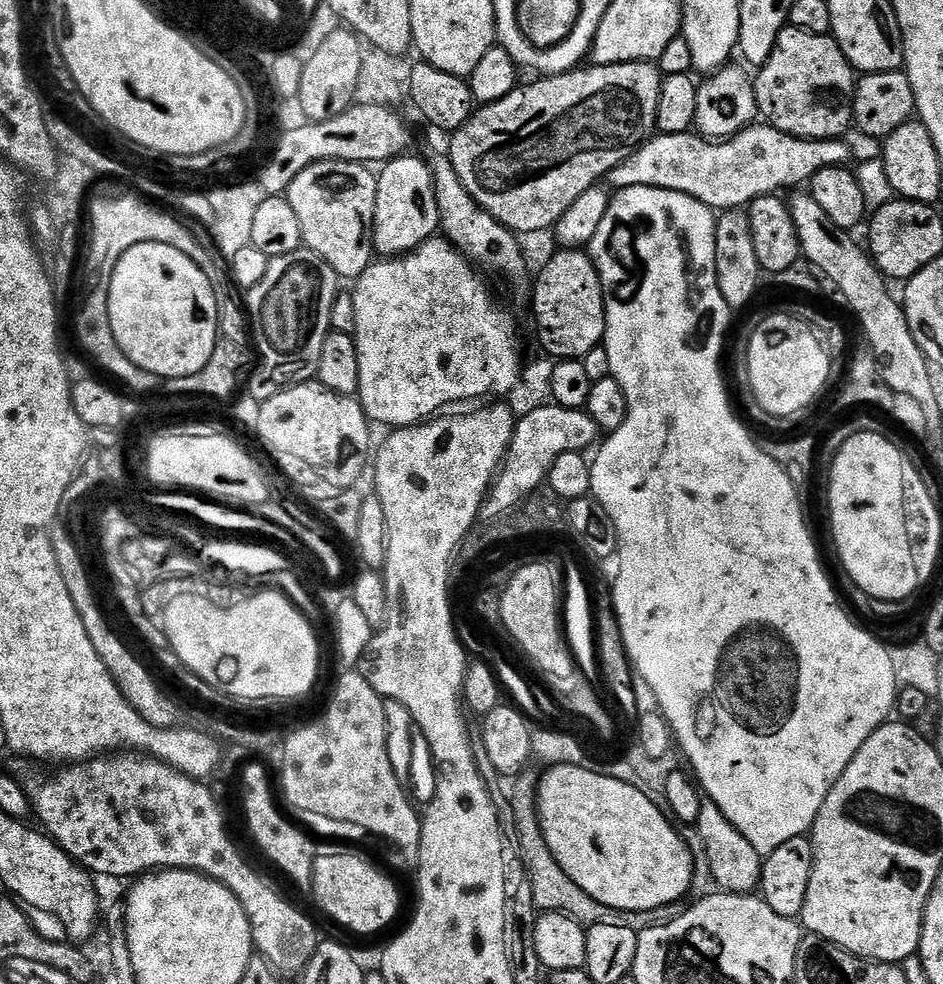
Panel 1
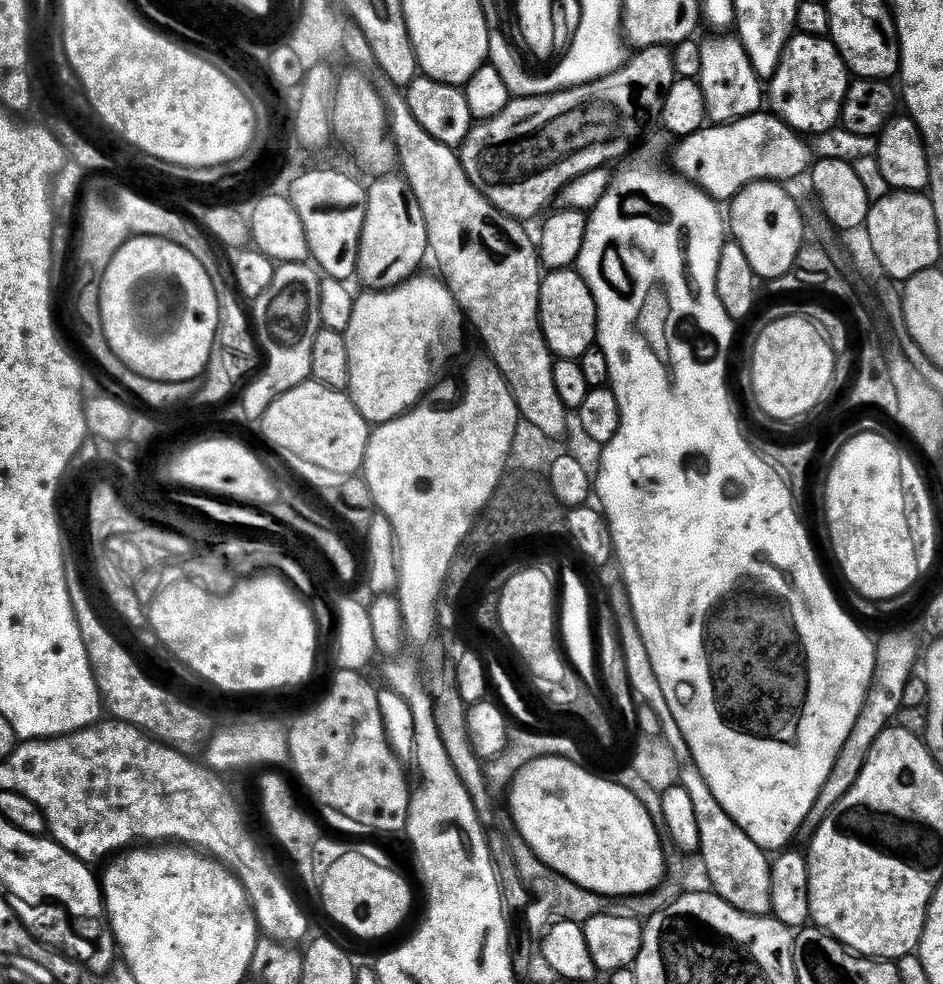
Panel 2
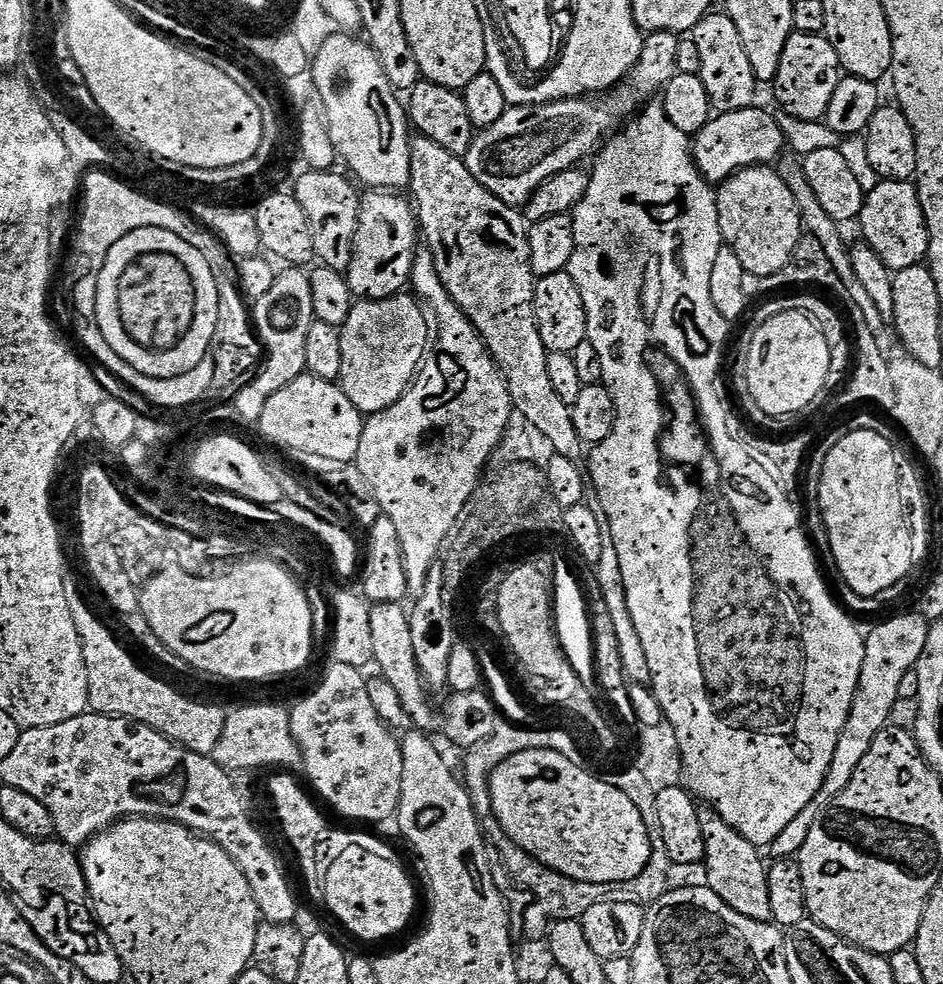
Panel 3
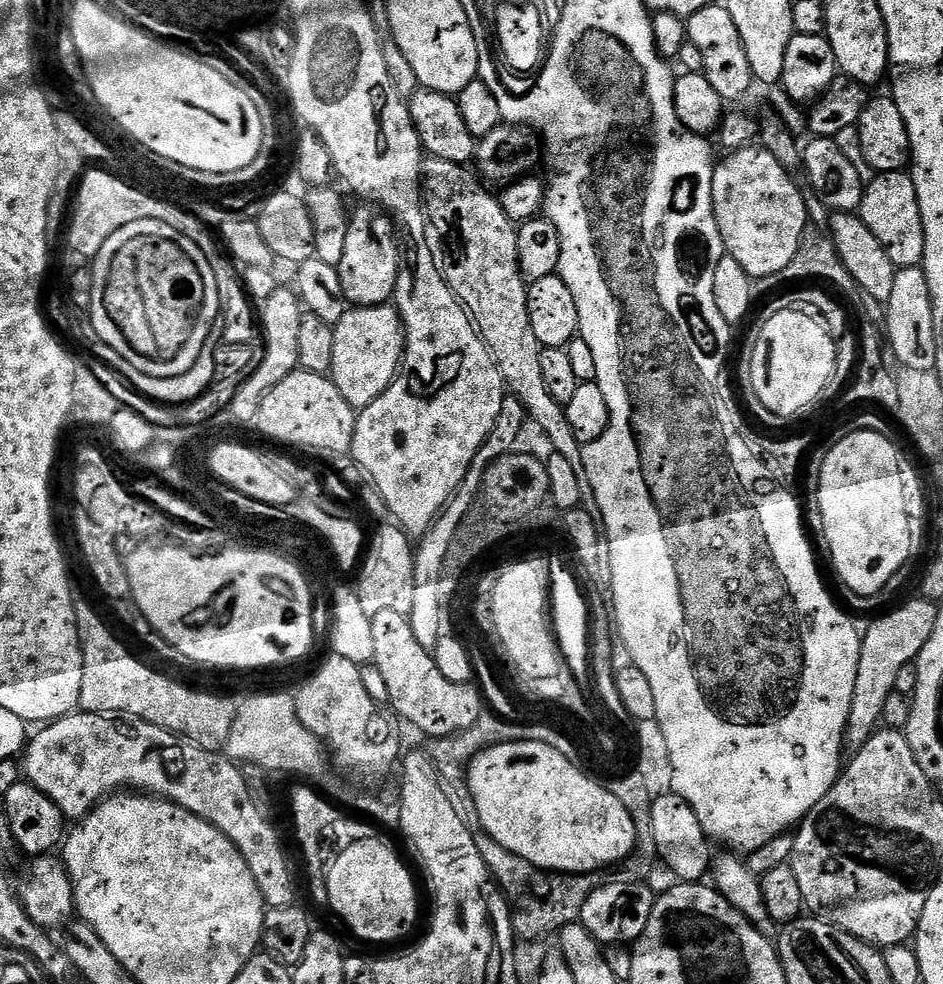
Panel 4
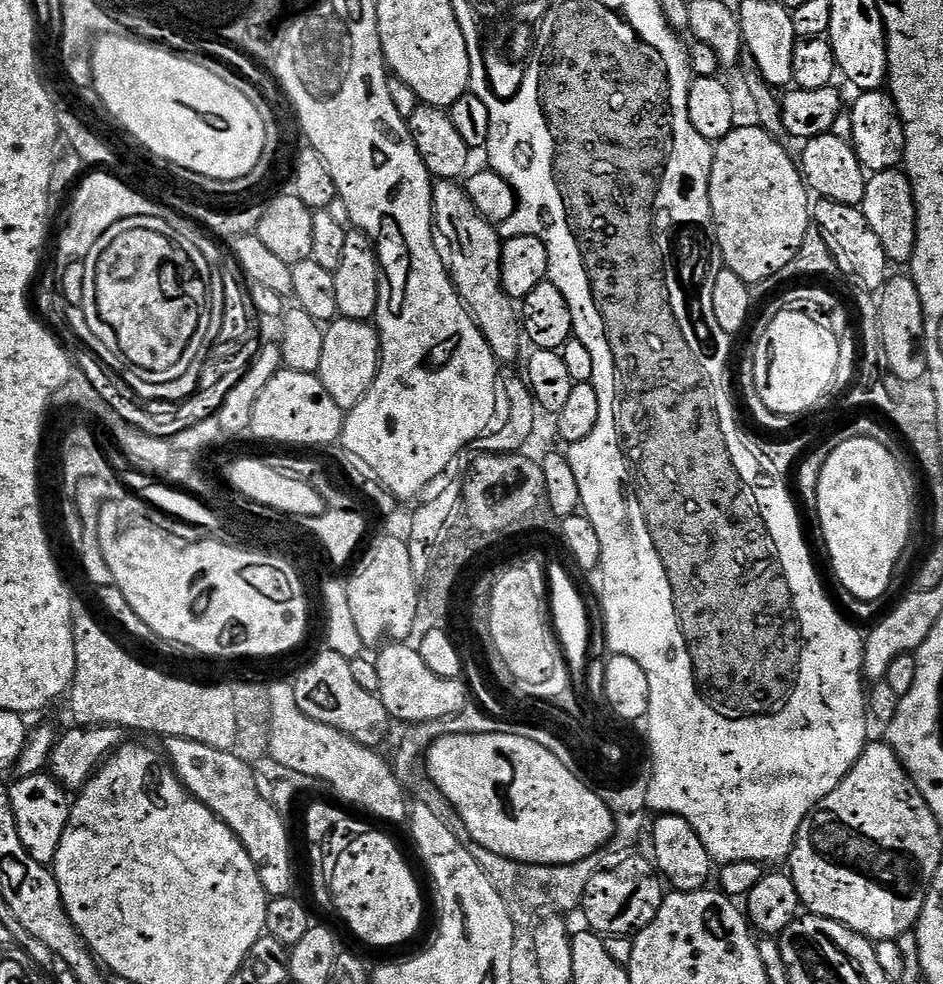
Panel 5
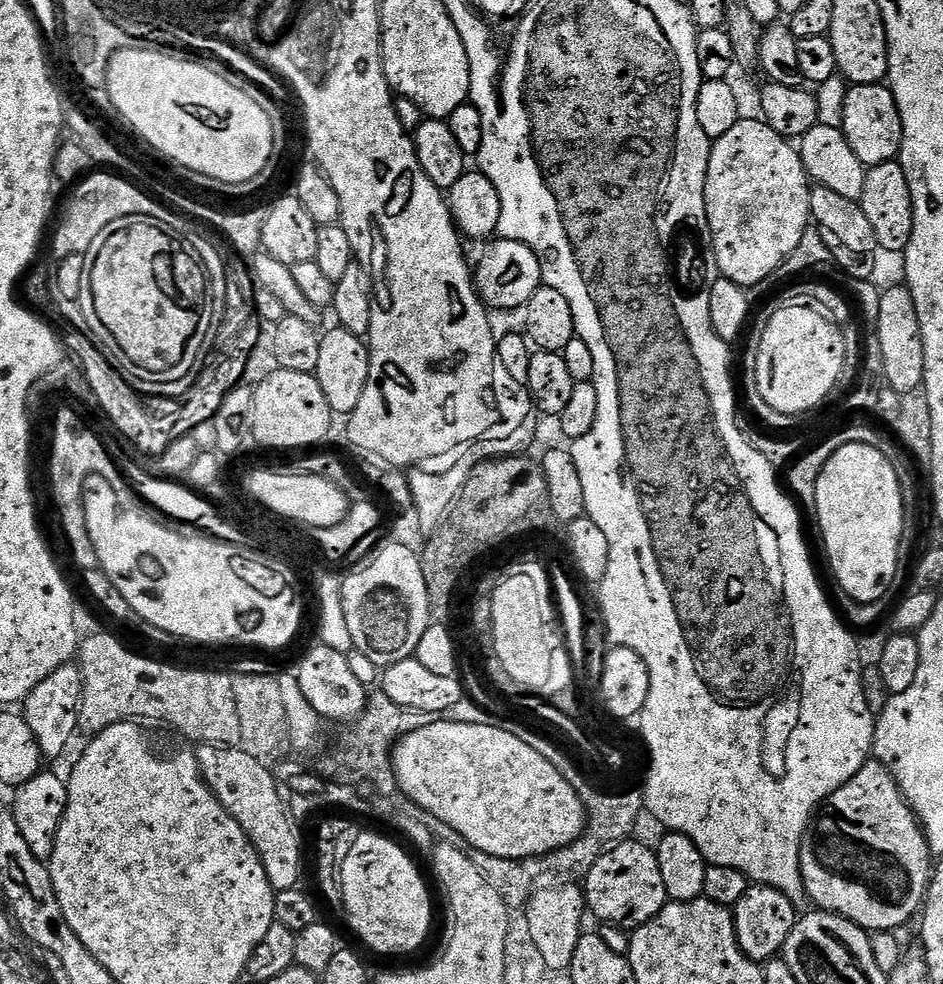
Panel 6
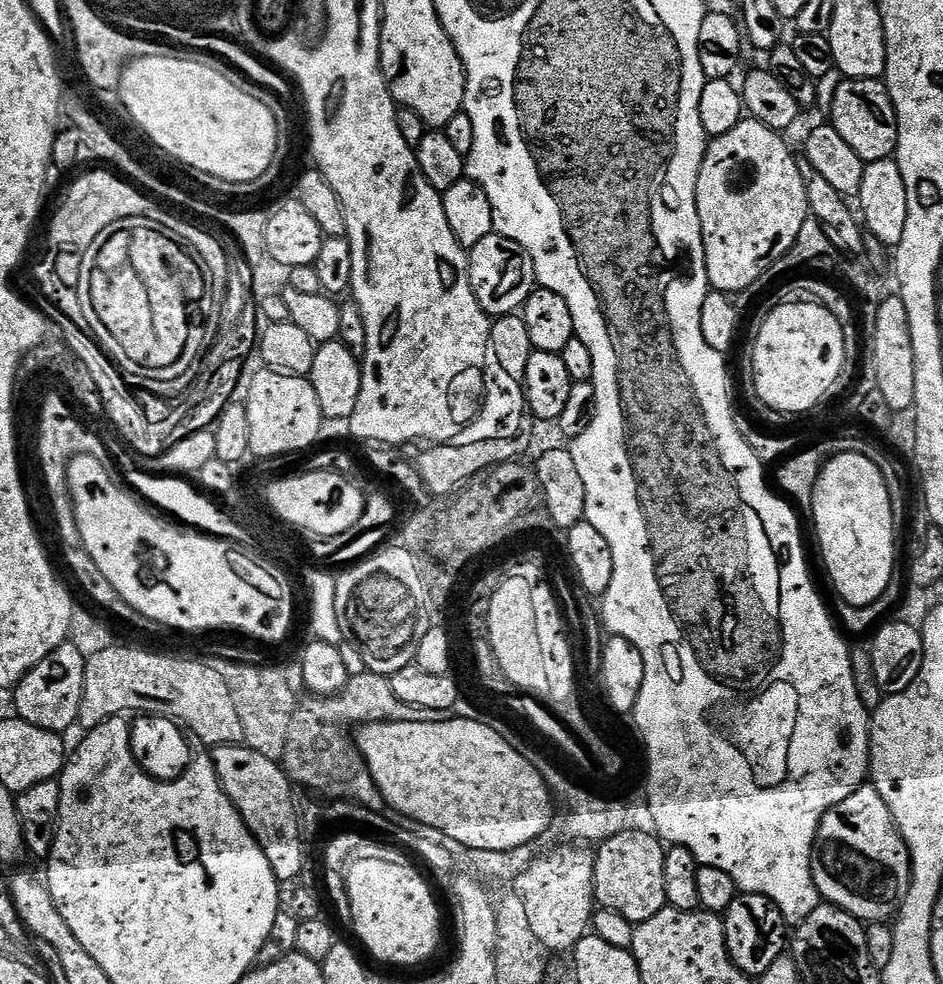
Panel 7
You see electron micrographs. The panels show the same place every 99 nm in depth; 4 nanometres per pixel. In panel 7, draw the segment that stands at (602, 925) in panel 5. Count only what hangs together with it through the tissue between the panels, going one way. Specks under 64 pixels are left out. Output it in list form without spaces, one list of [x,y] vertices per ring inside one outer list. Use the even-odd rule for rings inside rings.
[[[621,830],[603,841],[595,853],[594,890],[596,903],[601,908],[622,914],[634,926],[654,918],[667,904],[665,845],[657,835]]]

